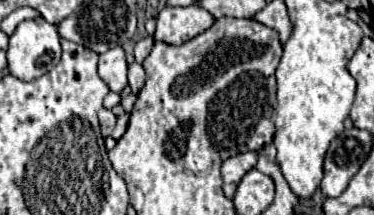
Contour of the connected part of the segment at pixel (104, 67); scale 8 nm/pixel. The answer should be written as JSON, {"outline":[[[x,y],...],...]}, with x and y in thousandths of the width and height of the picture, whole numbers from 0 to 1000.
{"outline":[[[305,219],[305,228],[289,228],[283,247],[267,256],[262,349],[283,377],[294,423],[321,433],[342,395],[337,312],[342,312],[342,293],[337,293],[332,228],[326,219]]]}

